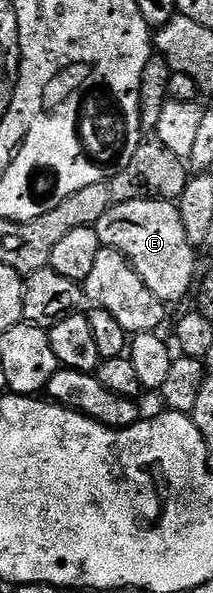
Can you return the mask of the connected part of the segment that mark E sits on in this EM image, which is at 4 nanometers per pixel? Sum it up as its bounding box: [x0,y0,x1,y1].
[96,199,196,303]

